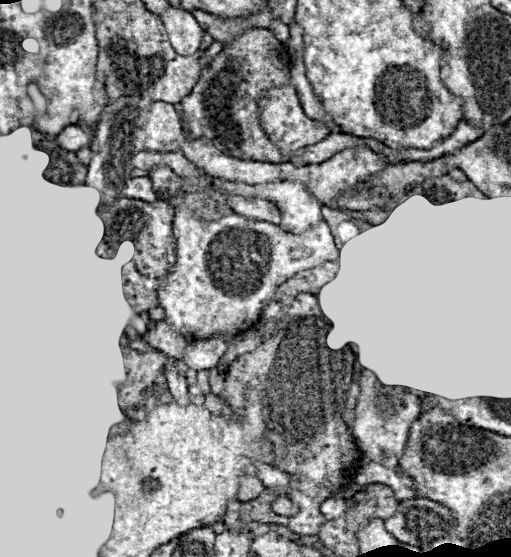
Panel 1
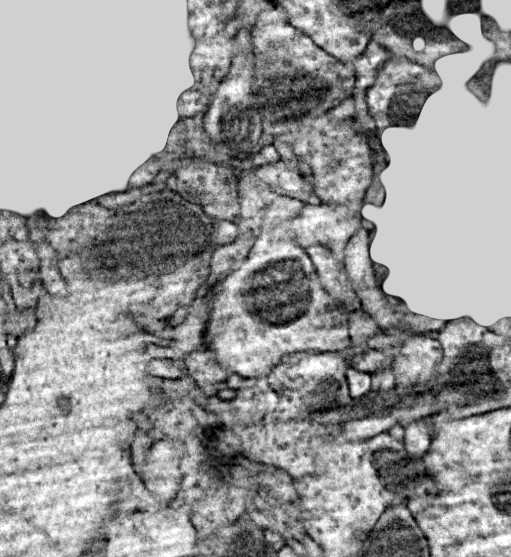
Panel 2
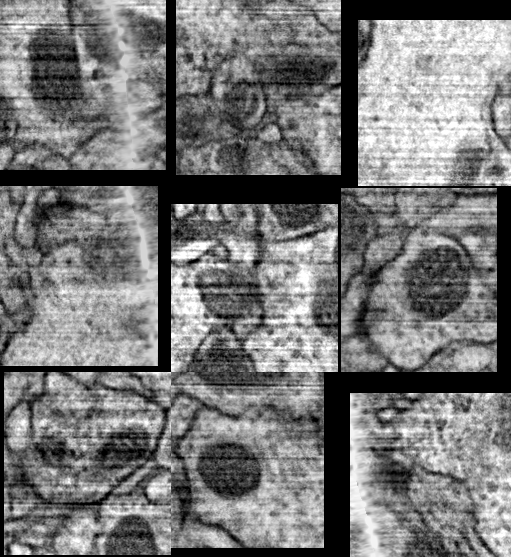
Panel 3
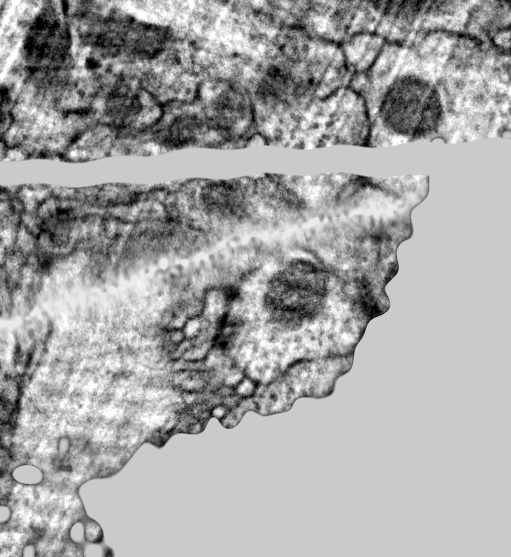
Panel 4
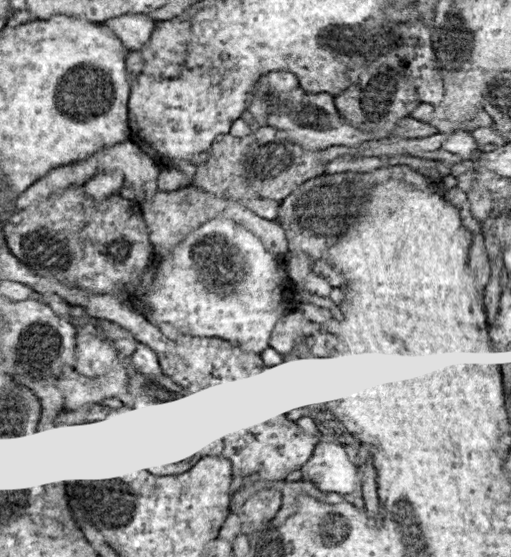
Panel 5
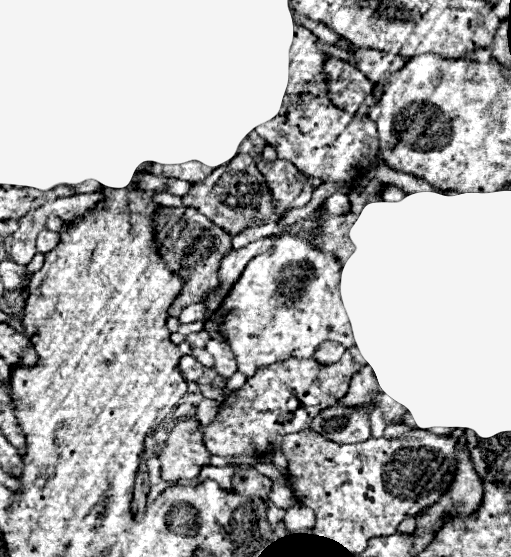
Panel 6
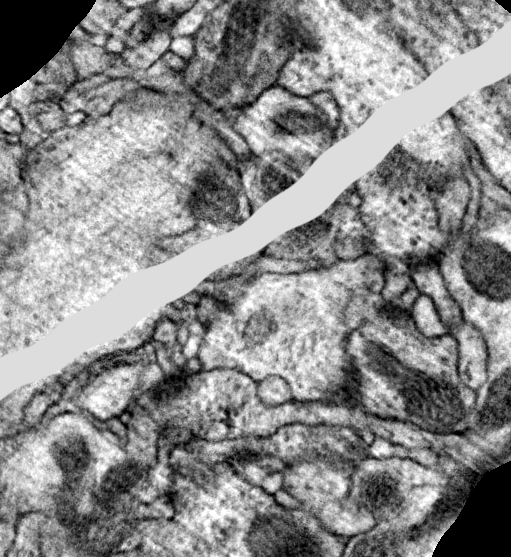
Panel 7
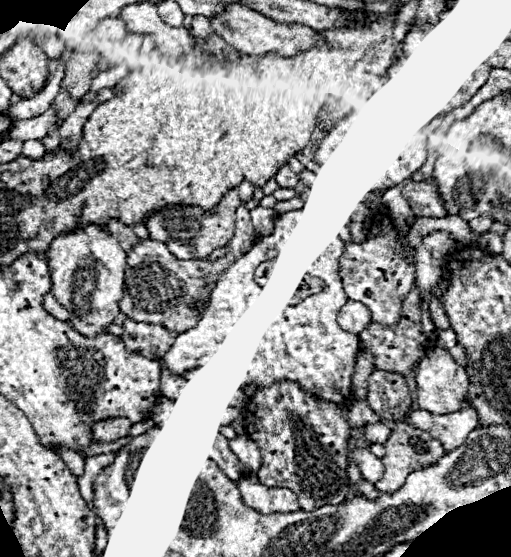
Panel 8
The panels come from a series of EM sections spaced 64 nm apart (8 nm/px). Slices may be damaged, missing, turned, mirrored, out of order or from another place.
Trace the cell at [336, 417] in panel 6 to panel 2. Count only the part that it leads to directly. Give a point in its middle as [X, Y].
[418, 389]

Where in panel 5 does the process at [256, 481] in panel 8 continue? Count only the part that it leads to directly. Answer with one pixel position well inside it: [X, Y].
[38, 192]

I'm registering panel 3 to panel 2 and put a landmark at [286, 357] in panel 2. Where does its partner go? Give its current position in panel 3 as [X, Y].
[440, 348]

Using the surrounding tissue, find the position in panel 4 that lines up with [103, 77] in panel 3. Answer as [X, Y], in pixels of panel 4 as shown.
[95, 66]

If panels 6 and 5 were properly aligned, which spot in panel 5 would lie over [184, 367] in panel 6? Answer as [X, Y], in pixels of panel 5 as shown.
[322, 343]

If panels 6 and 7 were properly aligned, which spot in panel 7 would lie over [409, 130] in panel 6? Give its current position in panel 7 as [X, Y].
[475, 262]

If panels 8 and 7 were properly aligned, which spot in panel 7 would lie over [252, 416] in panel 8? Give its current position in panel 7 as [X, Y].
[392, 315]

